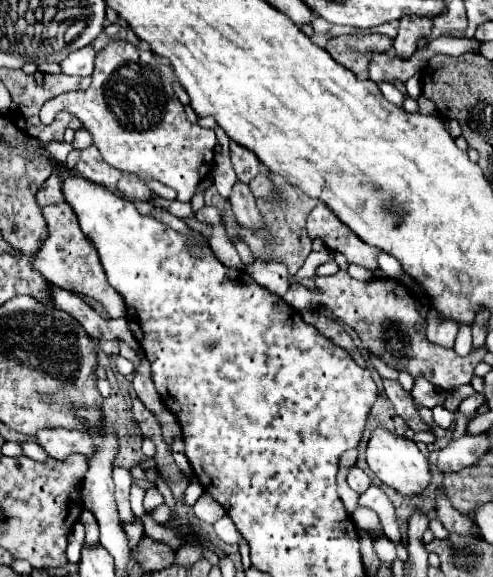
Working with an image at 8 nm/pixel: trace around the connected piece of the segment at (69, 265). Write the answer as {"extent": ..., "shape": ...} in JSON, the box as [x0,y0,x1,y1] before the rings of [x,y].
{"extent":[33,202,125,318],"shape":[[[67,202],[45,206],[43,216],[49,226],[49,238],[43,242],[43,248],[39,250],[37,258],[33,260],[33,266],[55,286],[65,288],[69,292],[77,292],[83,296],[89,296],[97,300],[109,314],[109,318],[123,318],[125,316],[125,304],[121,294],[107,282],[107,276],[101,268],[97,250],[89,242],[89,238],[81,232],[77,216],[73,208]]]}

